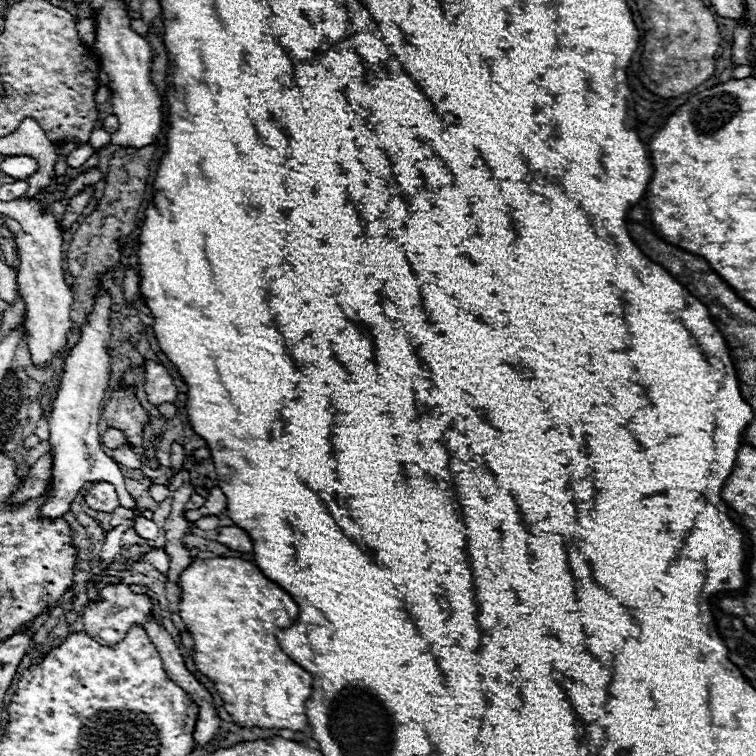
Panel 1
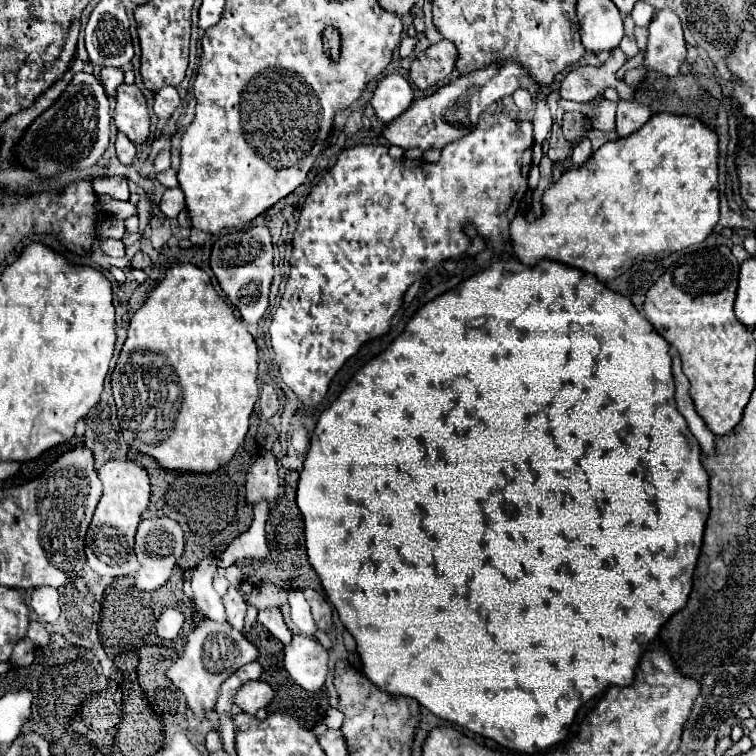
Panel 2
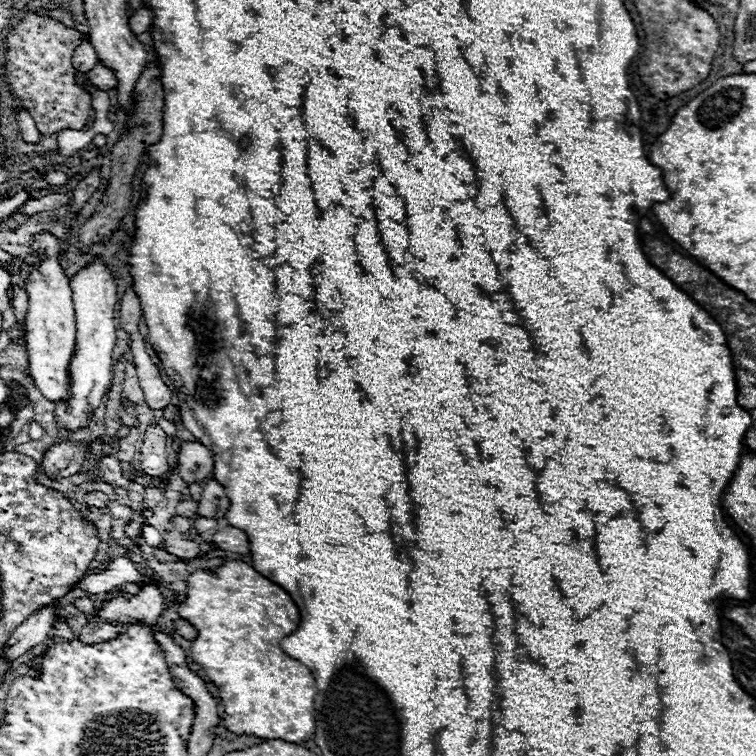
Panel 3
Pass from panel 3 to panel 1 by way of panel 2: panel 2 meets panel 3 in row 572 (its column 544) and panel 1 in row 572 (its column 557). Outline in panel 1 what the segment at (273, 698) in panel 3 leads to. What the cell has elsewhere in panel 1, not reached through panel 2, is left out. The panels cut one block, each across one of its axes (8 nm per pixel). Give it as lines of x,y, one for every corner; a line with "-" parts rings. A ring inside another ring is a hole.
212,558
194,560
180,574
180,588
184,596
178,604
180,616
194,638
194,662
196,668
206,674
220,698
224,700
226,712
238,726
244,728
266,728
266,730
292,730
300,732
308,726
306,700
312,694
312,676
298,666
276,642
274,632
294,624
299,608
276,582
268,580
254,564
240,558

